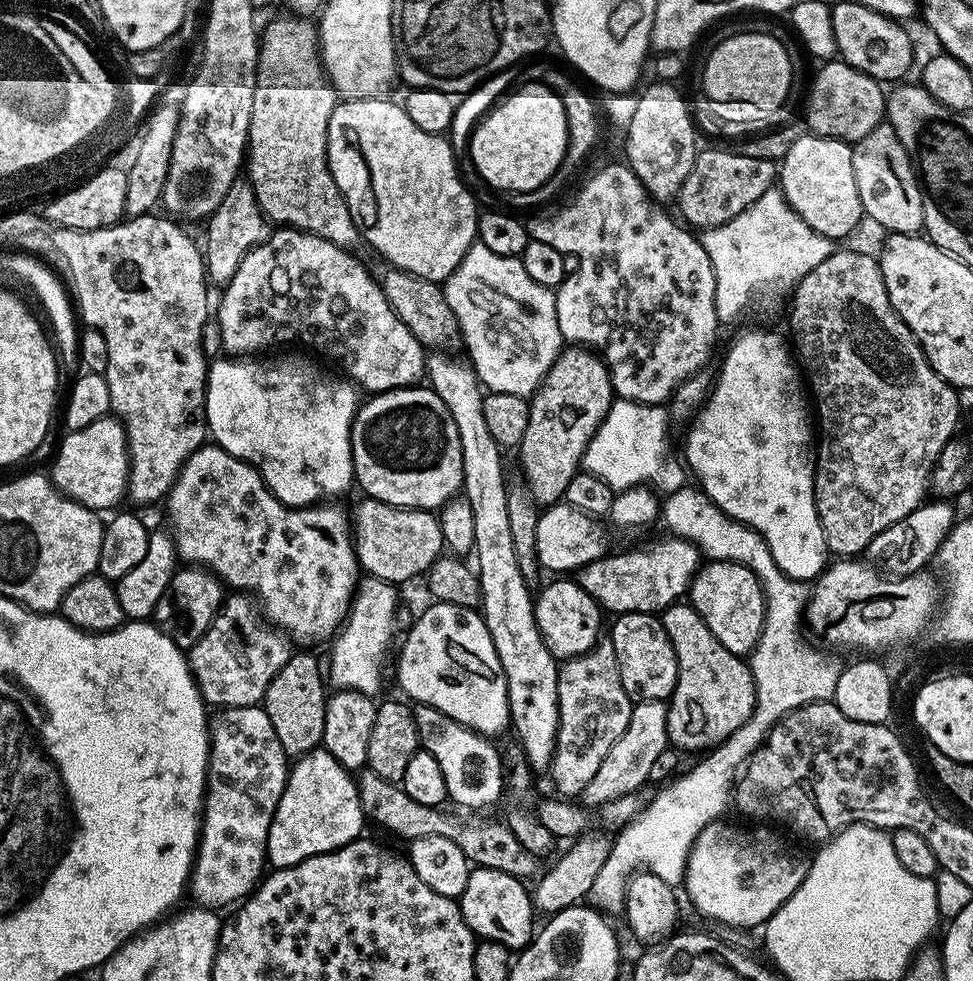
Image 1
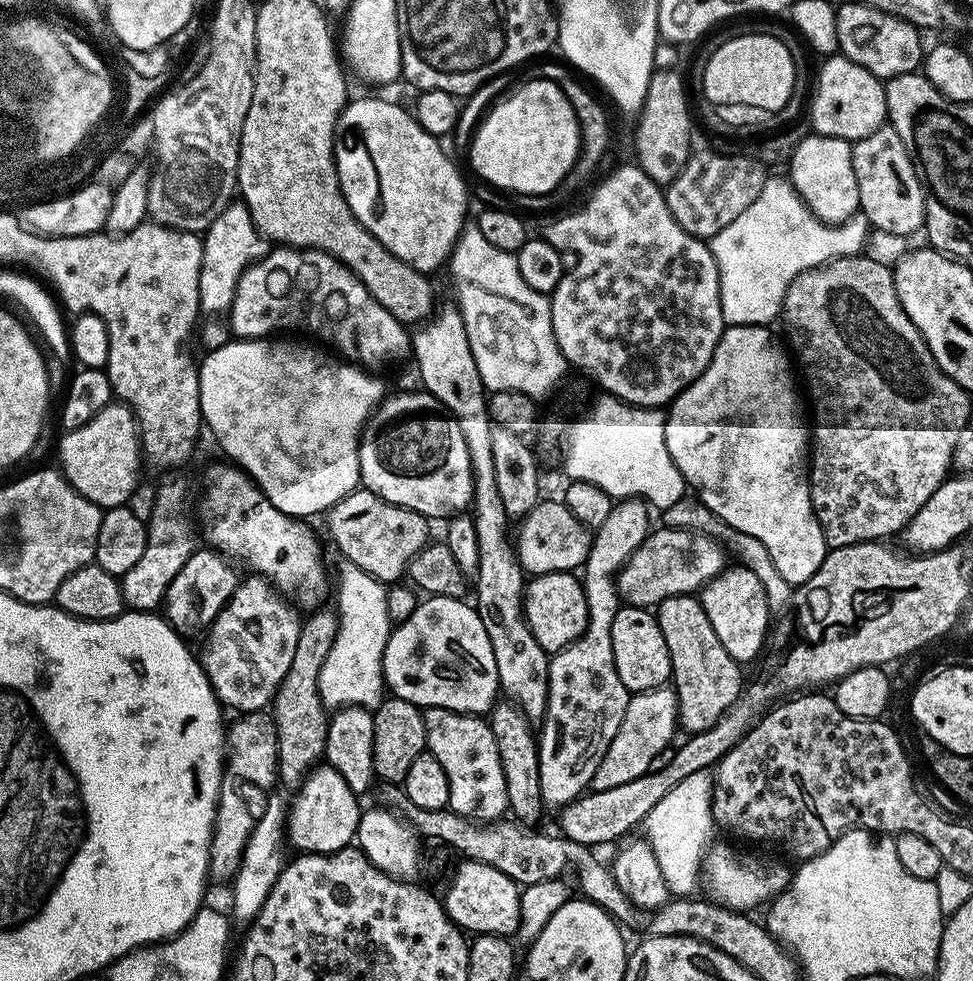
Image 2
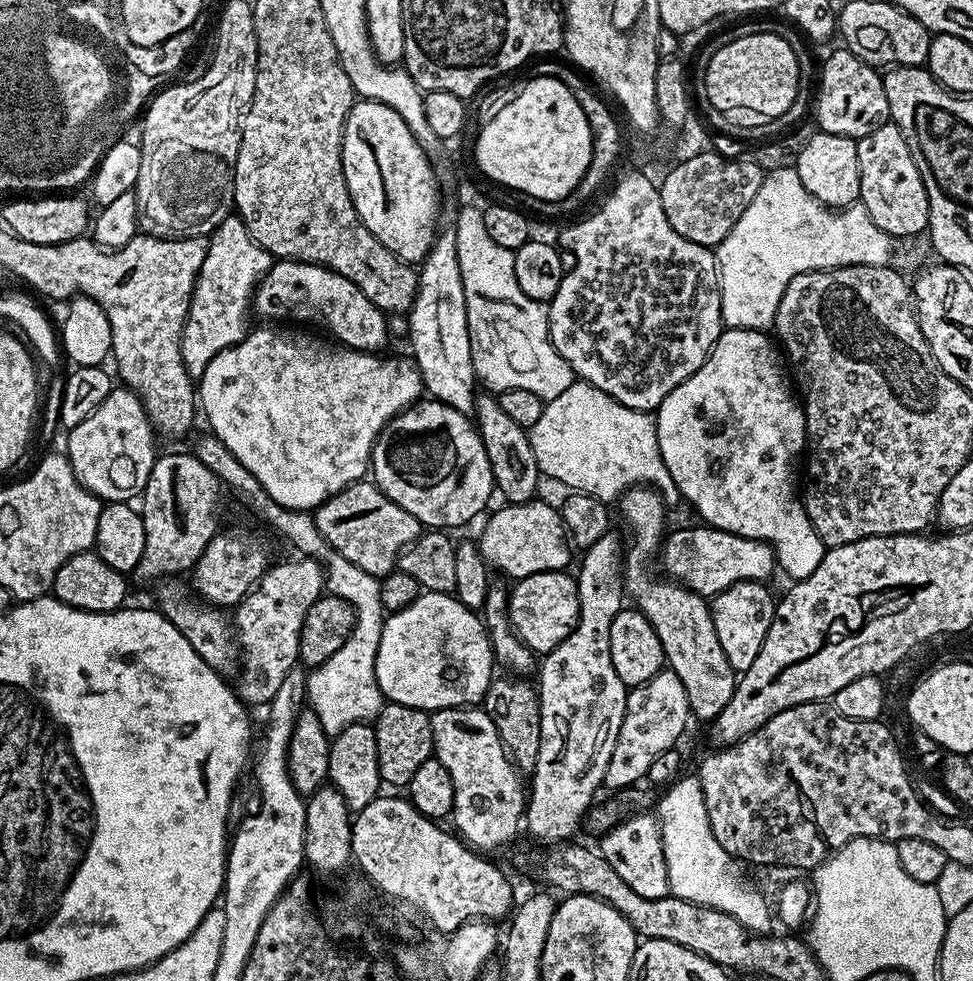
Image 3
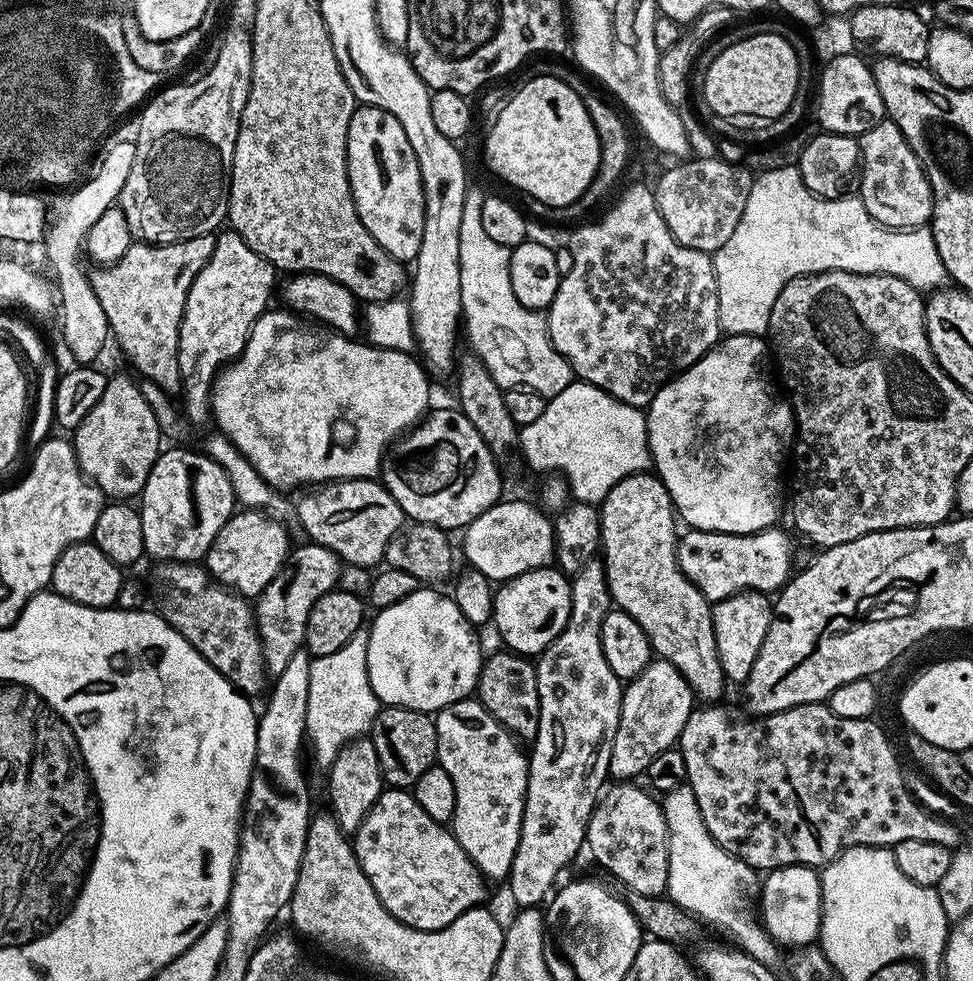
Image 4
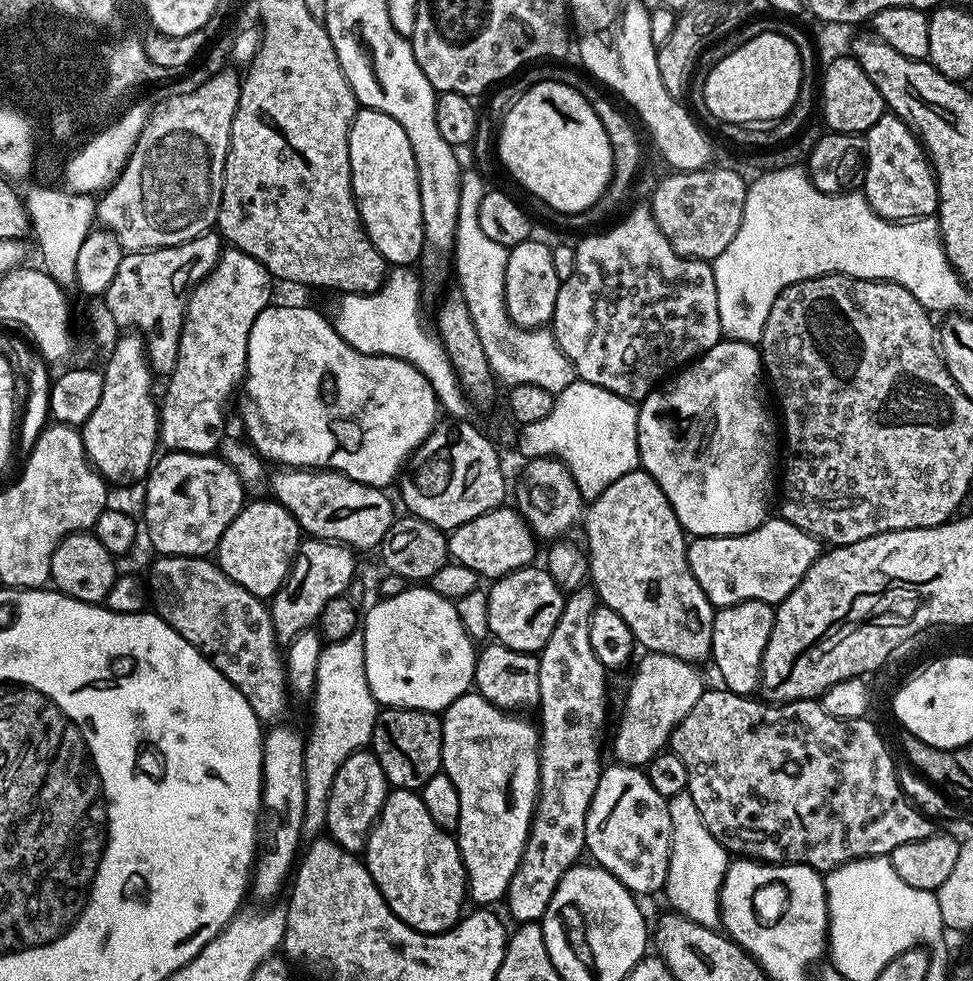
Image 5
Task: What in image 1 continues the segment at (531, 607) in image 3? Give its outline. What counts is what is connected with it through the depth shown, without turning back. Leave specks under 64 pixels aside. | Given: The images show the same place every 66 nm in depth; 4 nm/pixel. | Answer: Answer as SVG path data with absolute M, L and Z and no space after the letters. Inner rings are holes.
M556 578L553 584L548 584L534 596L536 621L538 630L546 642L546 650L563 662L573 656L581 656L587 652L597 640L601 639L600 616L602 609L595 598L586 594L582 586L572 578Z

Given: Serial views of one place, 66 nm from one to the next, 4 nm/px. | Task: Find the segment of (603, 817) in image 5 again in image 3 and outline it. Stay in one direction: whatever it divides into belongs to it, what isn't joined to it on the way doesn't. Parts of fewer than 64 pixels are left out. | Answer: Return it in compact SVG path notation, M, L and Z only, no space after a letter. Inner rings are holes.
M632 814L620 821L615 828L609 832L603 833L599 837L598 851L600 855L606 858L606 862L610 862L610 866L614 866L615 872L622 877L622 882L626 882L626 886L630 886L630 890L642 894L642 898L662 898L669 895L668 891L668 871L666 870L666 858L664 857L664 847L662 846L662 834L660 826L655 815L652 816L636 816L640 814Z

